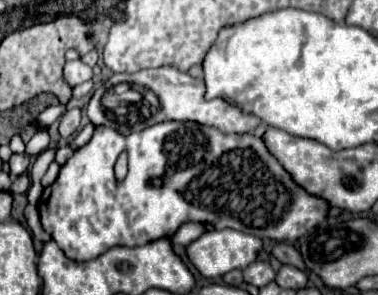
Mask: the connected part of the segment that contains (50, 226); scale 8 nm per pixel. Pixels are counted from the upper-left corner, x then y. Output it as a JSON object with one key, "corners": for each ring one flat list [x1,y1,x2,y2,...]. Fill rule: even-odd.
{"corners":[[161,122,155,124,151,128,145,128,141,132,133,132,131,136,121,136,119,132,111,130,111,128,95,128,93,138,79,150,75,150,75,154,67,160,67,164,61,168,57,180,47,186,43,190,43,196,39,200,39,216,41,216,41,224,43,230,51,234,51,238,59,244,59,248,67,254,67,258,77,260,77,262,85,262,85,260,93,260,99,254,107,252,113,246,145,246,151,240,159,240,159,238,171,238,177,228,185,222,201,222,201,224,213,224,215,228,233,228,245,234,253,234,257,238,271,238,277,242,295,242,297,238,301,238,303,234,307,234,311,228,315,228,317,224,321,224,327,214,329,214,329,202,323,198,315,198,311,194,307,194,307,190,303,190,293,178,291,174,287,174,287,170,283,170,281,162,267,150,263,138,257,138,255,134,221,134,217,128,211,126,201,126,197,122],[127,150,129,152,129,172,125,176,125,180,117,180,115,178,115,162,117,156]]}

